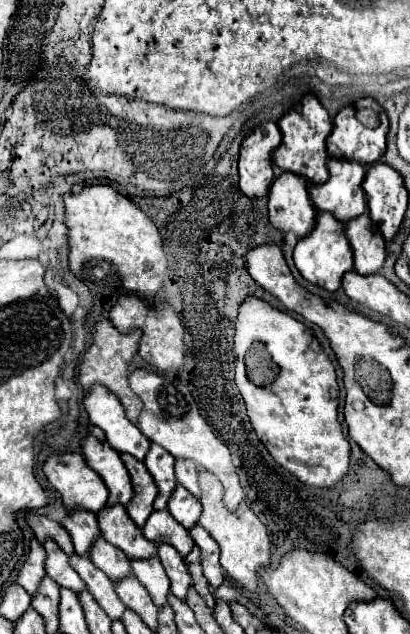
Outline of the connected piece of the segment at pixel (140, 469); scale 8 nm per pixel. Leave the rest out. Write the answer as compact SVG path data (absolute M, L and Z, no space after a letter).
M123 453L121 459L123 459L123 463L131 475L131 483L133 483L133 499L127 503L125 509L127 509L129 517L137 523L137 527L143 527L143 523L147 521L147 517L153 511L157 487L143 461L131 457L129 453Z

